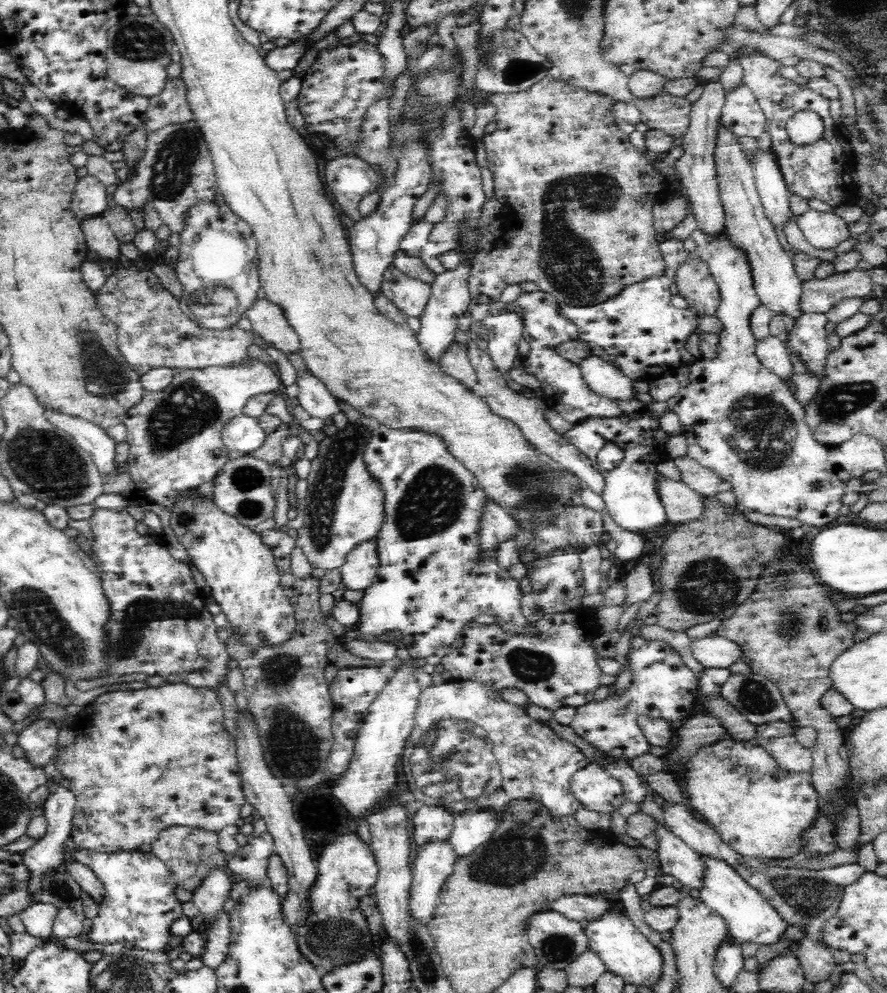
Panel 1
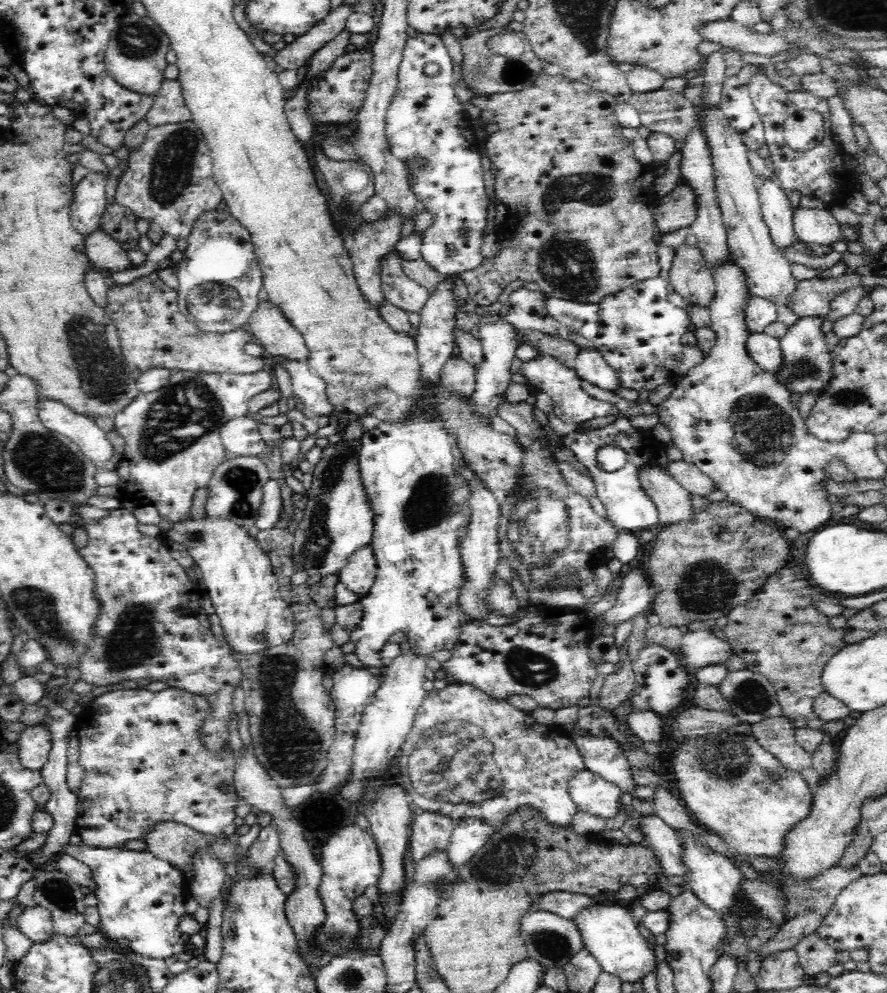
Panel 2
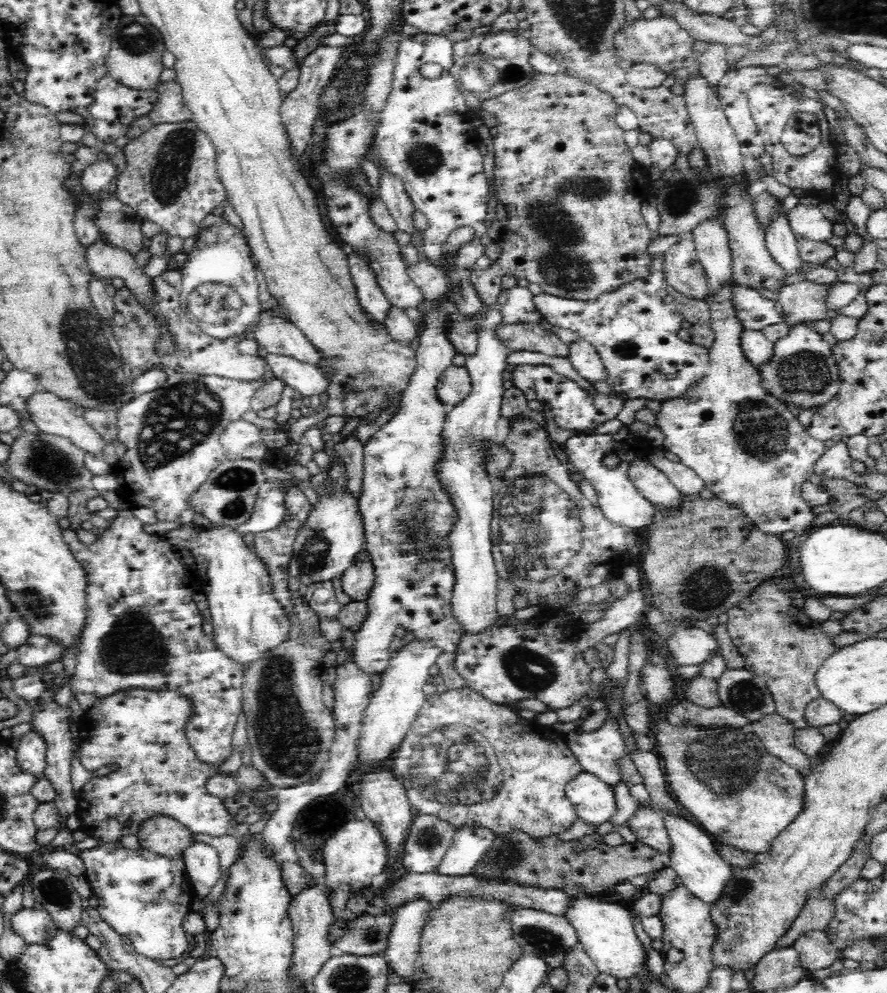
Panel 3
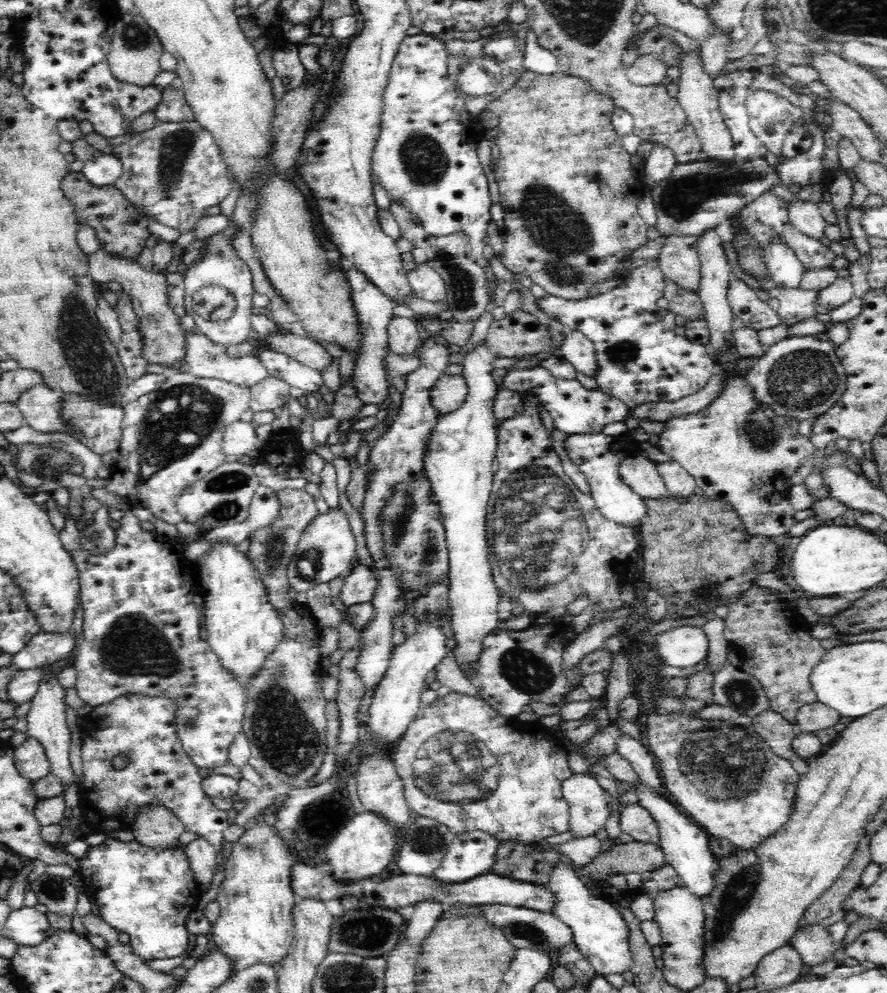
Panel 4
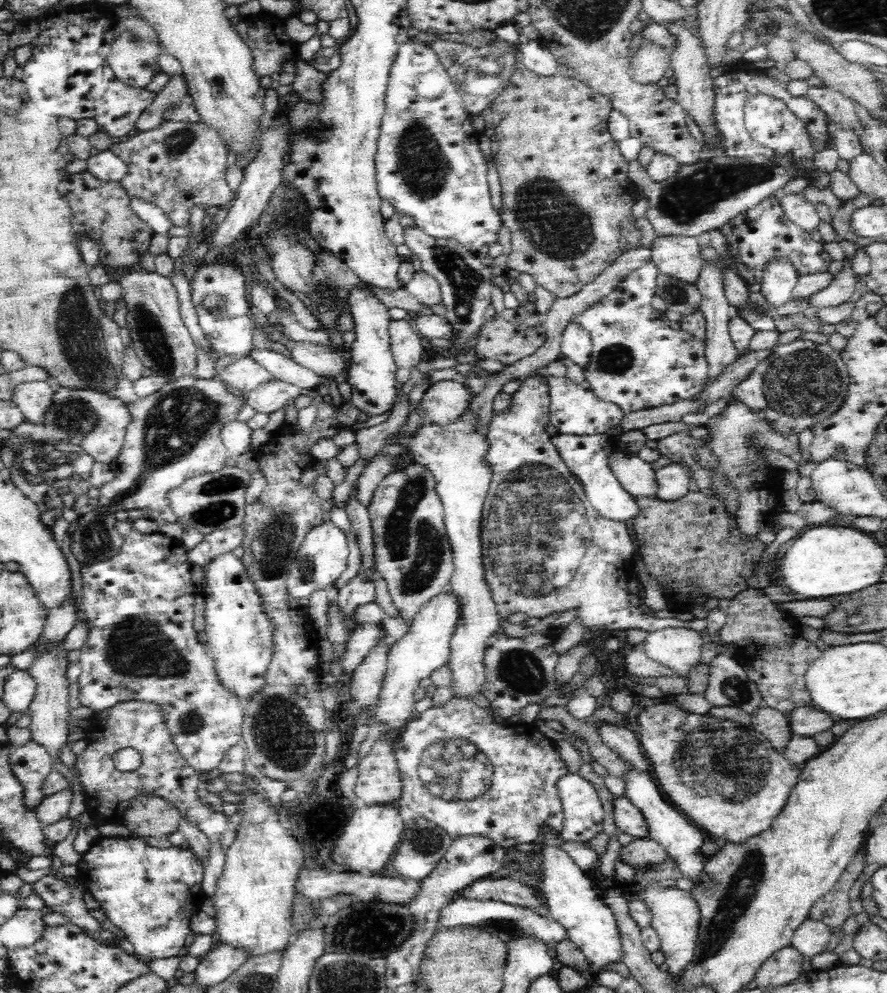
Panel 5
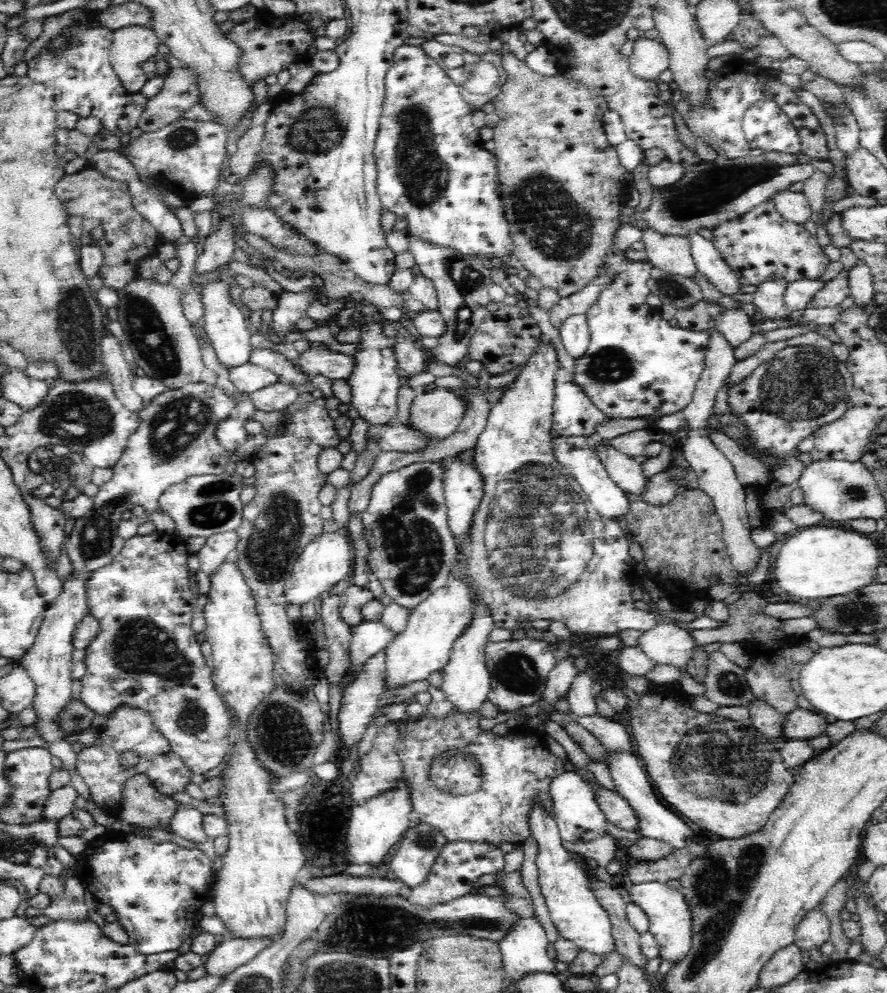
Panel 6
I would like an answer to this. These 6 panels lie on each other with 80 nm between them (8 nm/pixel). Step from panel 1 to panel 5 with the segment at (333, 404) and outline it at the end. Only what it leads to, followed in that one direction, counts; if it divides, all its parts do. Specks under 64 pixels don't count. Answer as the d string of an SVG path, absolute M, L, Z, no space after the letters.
M254 348L249 354L262 368L272 373L274 380L284 381L308 392L315 390L321 376L300 366L290 356L271 349Z

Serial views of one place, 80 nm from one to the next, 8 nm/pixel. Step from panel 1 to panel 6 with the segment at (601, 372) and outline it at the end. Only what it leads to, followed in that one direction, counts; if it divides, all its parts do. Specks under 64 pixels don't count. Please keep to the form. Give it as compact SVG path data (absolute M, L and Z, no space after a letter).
M584 312L568 315L559 328L565 350L568 354L578 360L586 354L591 334Z

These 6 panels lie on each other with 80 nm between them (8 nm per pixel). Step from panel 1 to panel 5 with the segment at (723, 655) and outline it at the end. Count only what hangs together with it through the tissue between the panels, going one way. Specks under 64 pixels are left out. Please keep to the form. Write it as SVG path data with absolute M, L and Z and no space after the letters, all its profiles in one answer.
M664 628L646 636L641 647L656 662L668 666L676 676L687 678L690 669L698 664L706 640L690 628Z

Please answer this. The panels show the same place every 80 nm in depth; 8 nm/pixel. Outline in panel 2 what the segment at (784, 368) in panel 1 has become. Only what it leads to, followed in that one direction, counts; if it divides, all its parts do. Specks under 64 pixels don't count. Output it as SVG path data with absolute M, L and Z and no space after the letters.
M750 332L747 335L746 350L760 368L775 373L781 363L779 342L779 338L765 332Z

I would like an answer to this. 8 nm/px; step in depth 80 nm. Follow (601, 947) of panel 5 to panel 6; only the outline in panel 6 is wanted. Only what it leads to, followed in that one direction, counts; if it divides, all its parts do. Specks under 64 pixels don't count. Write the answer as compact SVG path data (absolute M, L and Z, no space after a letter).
M532 804L528 816L530 833L536 838L539 846L536 857L538 880L541 894L544 895L550 918L556 926L560 937L574 942L579 950L590 950L594 954L610 954L614 952L614 935L610 915L604 910L600 901L590 889L588 877L580 867L578 858L572 851L562 846L562 837L557 822L550 818L541 804Z

